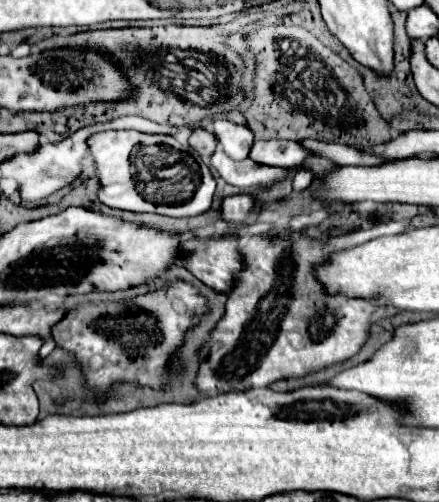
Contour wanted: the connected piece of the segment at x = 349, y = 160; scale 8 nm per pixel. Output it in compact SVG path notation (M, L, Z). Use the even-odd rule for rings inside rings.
M312 138L300 140L300 144L314 156L330 160L334 166L382 166L384 162L392 160L382 160L376 158L376 154L362 154L362 150L354 150L352 146L344 144L334 144L334 142L316 142Z

